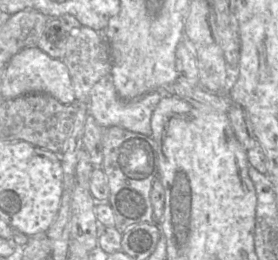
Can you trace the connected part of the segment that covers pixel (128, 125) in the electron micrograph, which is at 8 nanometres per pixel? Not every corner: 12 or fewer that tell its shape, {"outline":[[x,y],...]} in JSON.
{"outline":[[109,74],[92,87],[88,115],[103,128],[151,136],[162,98],[123,100]]}

